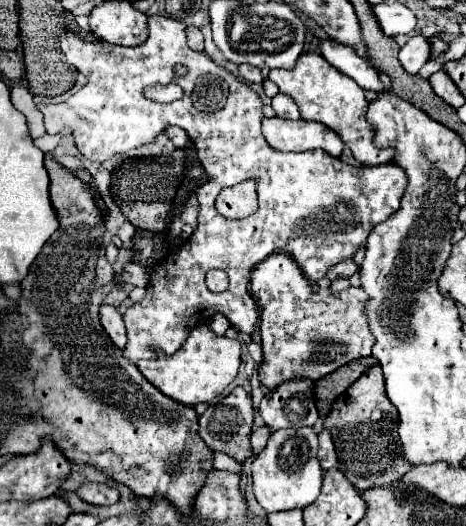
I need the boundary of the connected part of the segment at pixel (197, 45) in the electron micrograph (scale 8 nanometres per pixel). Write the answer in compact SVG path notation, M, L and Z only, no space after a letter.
M188 26L186 30L188 46L195 51L204 50L204 36L200 29L195 26Z

